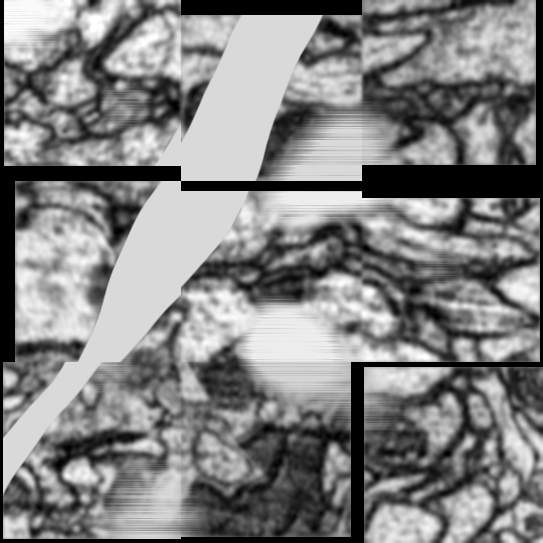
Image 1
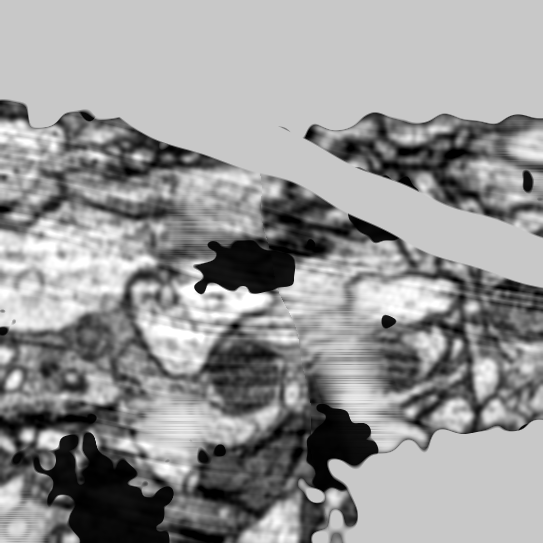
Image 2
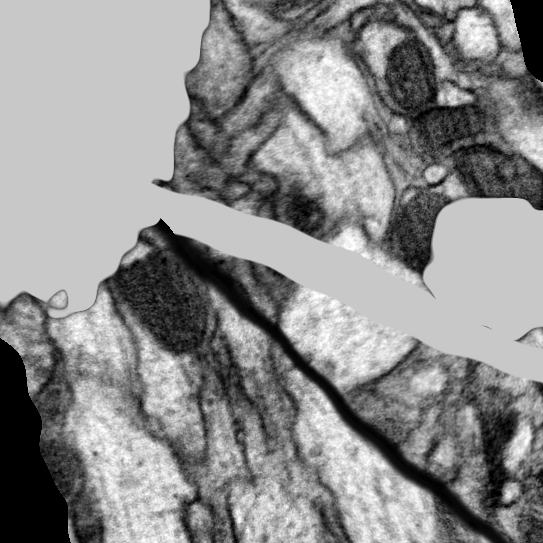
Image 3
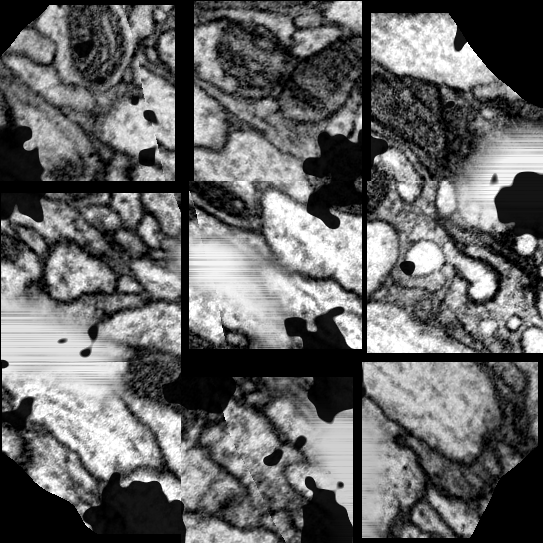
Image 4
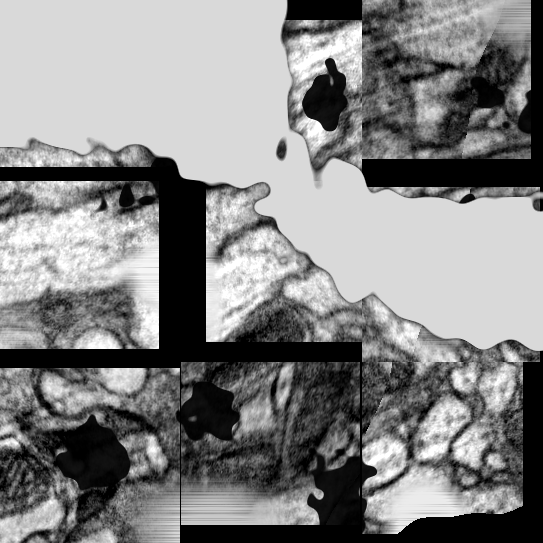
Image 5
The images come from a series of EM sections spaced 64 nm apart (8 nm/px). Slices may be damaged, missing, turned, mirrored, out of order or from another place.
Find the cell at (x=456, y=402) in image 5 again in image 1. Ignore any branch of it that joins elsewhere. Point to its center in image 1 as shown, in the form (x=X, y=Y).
(x=469, y=510)

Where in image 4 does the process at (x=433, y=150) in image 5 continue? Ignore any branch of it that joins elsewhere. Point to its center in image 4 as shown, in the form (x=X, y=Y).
(x=35, y=241)

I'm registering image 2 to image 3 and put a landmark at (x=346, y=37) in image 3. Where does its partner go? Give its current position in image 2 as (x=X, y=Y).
(x=448, y=323)

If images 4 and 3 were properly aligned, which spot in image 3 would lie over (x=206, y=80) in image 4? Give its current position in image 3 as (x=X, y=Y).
(x=369, y=71)

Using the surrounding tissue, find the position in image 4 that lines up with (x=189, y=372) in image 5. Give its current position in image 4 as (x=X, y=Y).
(x=397, y=206)

